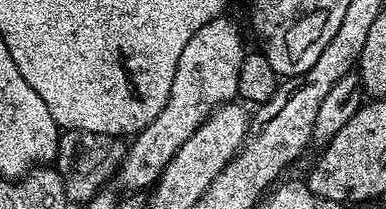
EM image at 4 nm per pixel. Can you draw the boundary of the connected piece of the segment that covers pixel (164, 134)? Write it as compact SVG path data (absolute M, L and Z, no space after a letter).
M219 16L208 20L188 45L180 52L180 64L176 64L176 76L172 76L172 92L168 96L168 104L144 129L138 131L136 137L129 143L126 157L118 167L116 178L127 186L127 191L149 191L157 182L168 160L176 156L176 152L208 120L218 107L225 102L238 98L240 84L240 64L246 58L247 47L242 47L242 34L238 26L227 16Z

